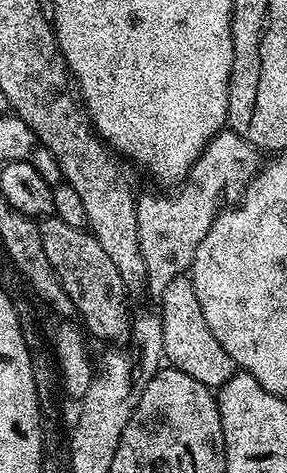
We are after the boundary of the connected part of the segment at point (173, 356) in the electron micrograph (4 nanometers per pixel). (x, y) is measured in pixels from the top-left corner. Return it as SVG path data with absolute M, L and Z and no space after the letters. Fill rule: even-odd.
M182 275L171 279L167 287L159 295L161 309L161 330L163 331L163 347L165 348L164 360L172 368L183 371L183 375L191 375L199 383L203 383L209 389L220 390L238 372L237 365L219 347L219 339L211 335L211 327L207 327L207 319L203 319L203 307L199 307L199 299L195 296L193 278L189 275Z

